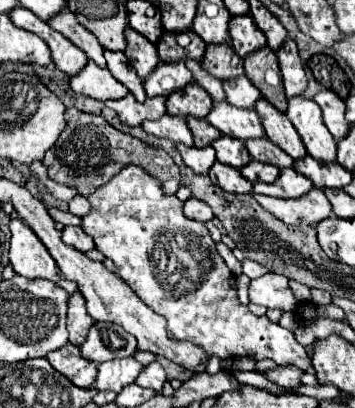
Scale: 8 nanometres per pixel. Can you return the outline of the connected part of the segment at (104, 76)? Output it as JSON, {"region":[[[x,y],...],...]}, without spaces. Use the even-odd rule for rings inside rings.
{"region":[[[88,61],[82,73],[70,77],[70,85],[76,93],[94,97],[98,101],[122,99],[128,95],[126,87],[122,87],[122,83],[116,81],[108,69],[100,69],[94,61]]]}

